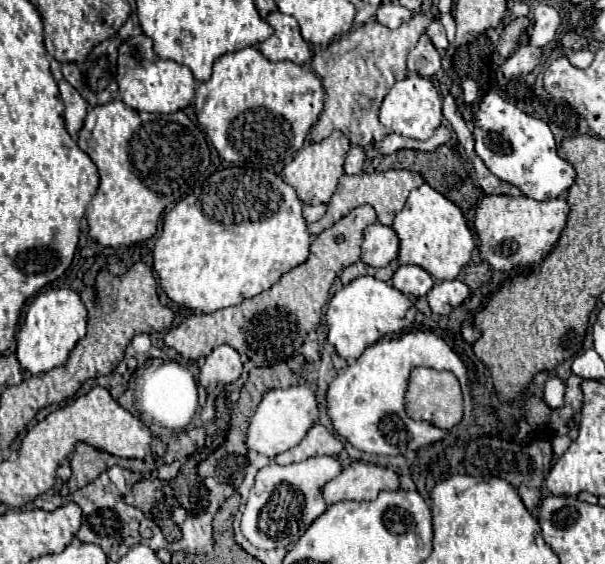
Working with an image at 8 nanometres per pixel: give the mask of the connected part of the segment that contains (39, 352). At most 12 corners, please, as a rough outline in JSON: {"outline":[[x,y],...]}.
{"outline":[[71,288],[41,292],[17,332],[31,374],[65,364],[85,336],[87,310]]}

